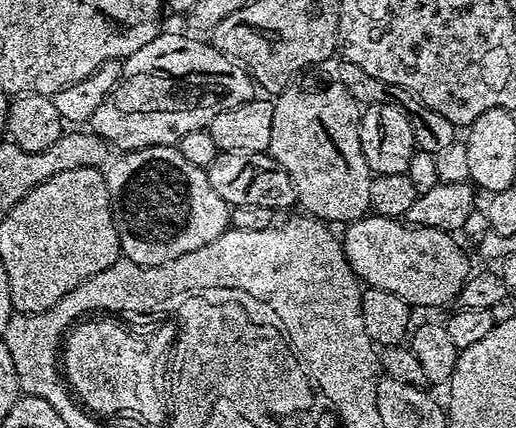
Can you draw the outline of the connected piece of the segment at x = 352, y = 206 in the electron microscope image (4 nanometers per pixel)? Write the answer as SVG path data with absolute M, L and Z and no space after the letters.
M336 82L323 88L287 90L273 101L272 142L269 155L292 178L301 211L315 220L345 226L370 212L368 186L371 170L360 150L360 106Z

